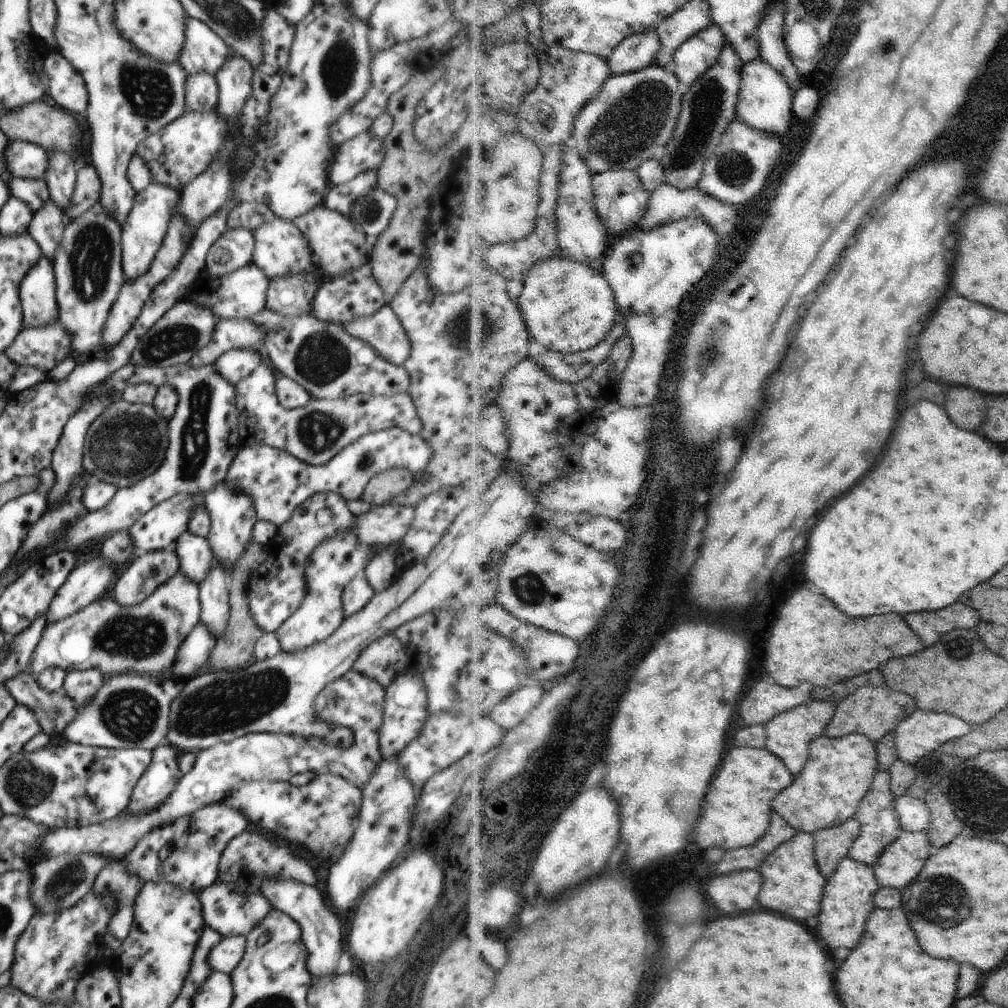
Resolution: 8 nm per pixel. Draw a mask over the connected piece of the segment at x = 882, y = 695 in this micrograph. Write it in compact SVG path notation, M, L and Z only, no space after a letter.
M863 686L858 692L846 697L838 706L832 723L826 729L826 735L841 739L854 733L864 733L876 744L886 735L897 731L916 711L917 703L914 696L904 691L897 691L884 686Z

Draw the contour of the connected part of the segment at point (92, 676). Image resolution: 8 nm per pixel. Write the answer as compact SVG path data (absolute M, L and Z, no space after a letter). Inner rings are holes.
M96 668L70 670L62 690L75 704L86 706L92 702L96 692L102 687L104 678L104 674L100 674L100 670Z

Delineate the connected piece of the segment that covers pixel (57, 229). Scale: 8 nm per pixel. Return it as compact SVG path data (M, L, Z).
M48 198L48 202L33 212L32 222L27 233L38 244L42 254L52 262L54 252L58 250L58 244L62 240L62 230L66 222L64 221L60 208Z

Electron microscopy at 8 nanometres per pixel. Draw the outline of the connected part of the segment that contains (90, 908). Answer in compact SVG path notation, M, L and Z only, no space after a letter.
M92 888L82 900L78 900L78 903L74 904L72 910L54 912L54 914L46 914L46 912L40 914L37 911L16 944L14 963L9 969L10 980L7 982L13 985L15 989L26 993L28 996L37 998L45 1005L73 1001L78 982L94 971L100 964L99 949L104 945L104 934L106 934L106 928L110 924L110 918L114 918L114 914L118 910L118 902L116 900L118 900L118 894L114 894L114 892L112 892L112 896L110 896L110 892L98 894Z

